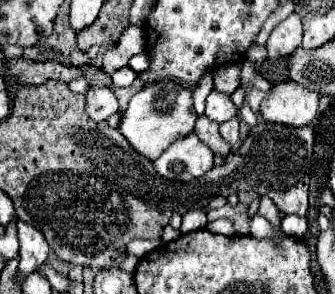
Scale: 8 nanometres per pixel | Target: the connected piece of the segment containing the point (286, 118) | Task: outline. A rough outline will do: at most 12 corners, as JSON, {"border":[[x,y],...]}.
{"border":[[280,82],[264,100],[260,116],[286,126],[316,118],[316,92]]}

